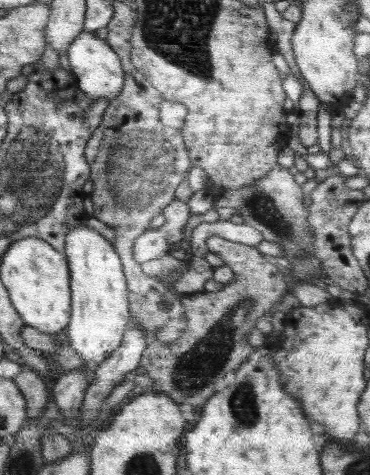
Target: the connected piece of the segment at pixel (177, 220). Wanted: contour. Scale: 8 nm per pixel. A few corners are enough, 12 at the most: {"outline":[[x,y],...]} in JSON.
{"outline":[[184,202],[163,210],[164,224],[138,235],[133,256],[139,264],[168,254],[184,238],[192,216]]}

